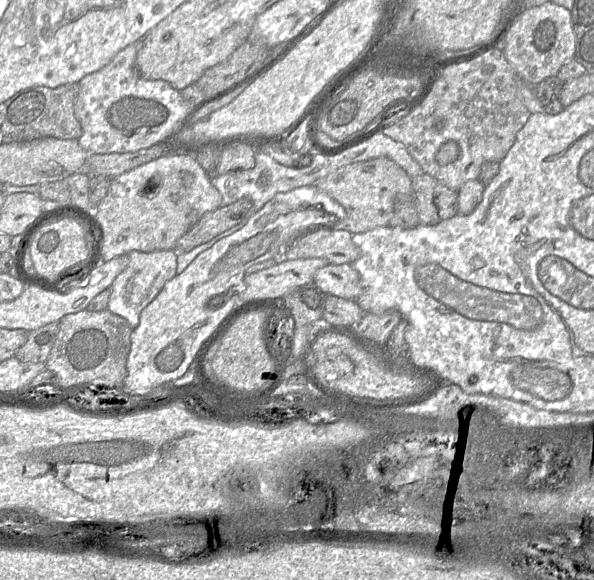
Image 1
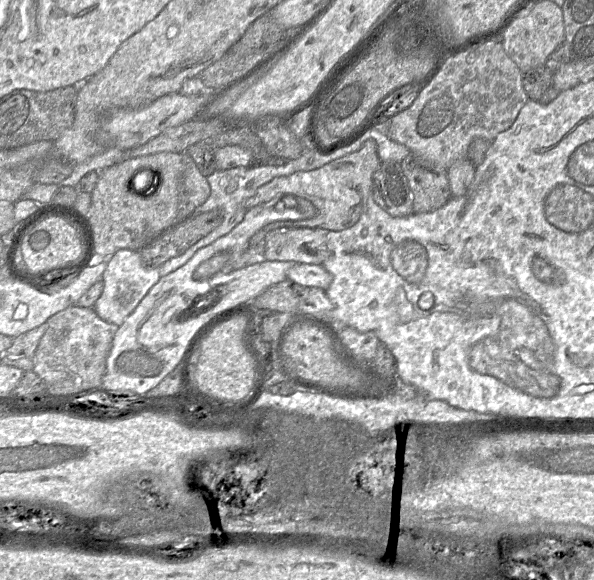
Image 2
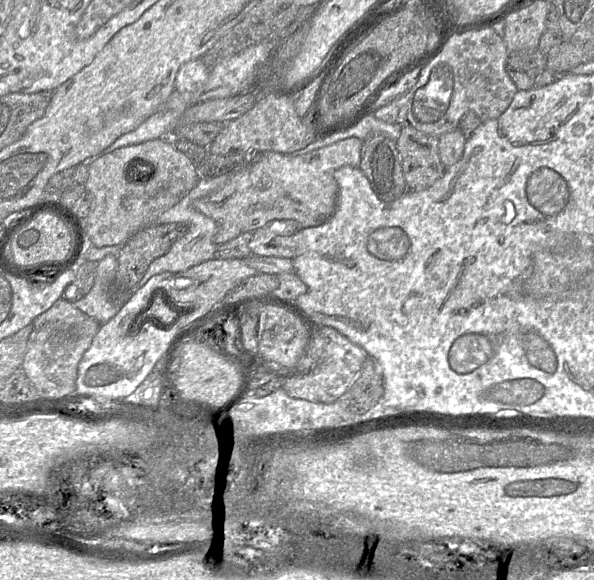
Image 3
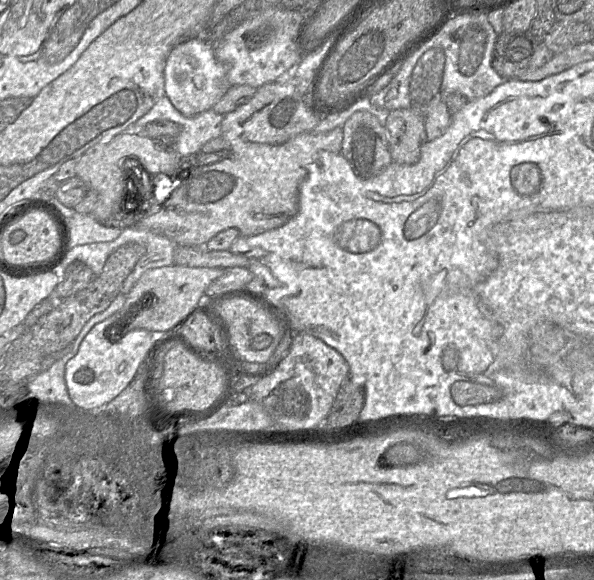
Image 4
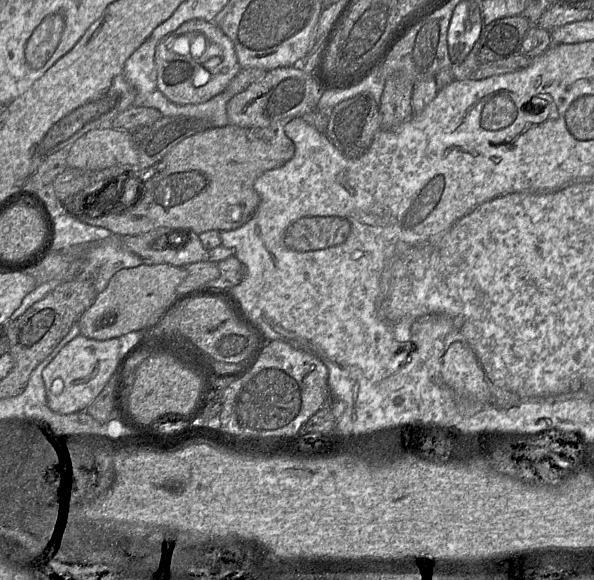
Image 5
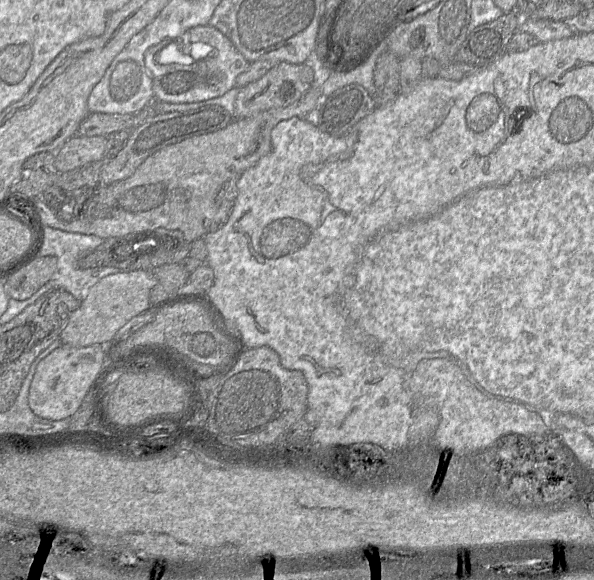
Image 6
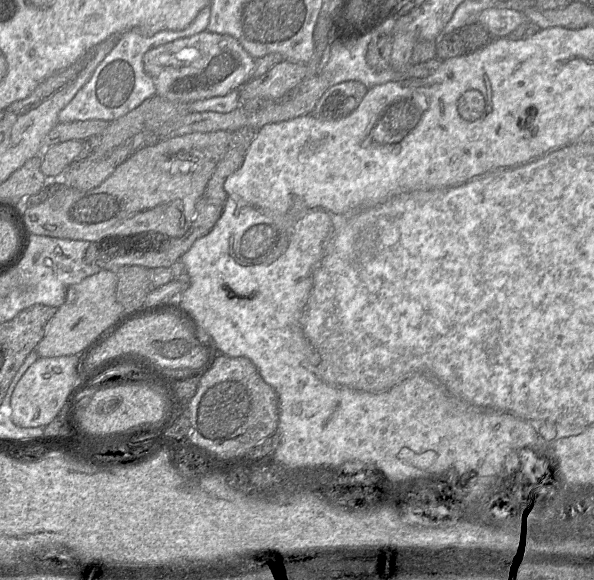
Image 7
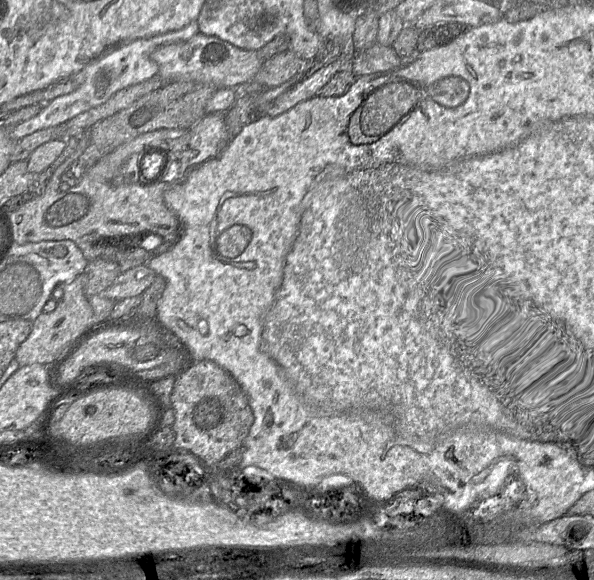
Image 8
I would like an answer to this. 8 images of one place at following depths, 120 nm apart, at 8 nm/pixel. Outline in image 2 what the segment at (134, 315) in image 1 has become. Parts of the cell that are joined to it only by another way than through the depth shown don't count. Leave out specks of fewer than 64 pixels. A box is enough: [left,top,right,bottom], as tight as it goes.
[93,249,160,326]

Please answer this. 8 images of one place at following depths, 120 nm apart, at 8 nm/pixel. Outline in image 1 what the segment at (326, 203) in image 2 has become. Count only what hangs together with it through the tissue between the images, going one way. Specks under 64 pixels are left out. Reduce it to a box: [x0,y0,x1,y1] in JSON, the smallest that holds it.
[312,157,413,234]

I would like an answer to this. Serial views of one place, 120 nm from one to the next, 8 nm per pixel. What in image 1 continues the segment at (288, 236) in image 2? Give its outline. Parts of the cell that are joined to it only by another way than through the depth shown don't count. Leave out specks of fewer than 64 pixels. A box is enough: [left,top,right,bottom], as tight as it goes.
[285,228,360,265]

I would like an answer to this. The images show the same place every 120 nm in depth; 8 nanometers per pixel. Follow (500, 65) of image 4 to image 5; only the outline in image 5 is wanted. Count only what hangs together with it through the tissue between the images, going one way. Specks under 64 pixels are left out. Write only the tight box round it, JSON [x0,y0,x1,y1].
[477,15,531,65]

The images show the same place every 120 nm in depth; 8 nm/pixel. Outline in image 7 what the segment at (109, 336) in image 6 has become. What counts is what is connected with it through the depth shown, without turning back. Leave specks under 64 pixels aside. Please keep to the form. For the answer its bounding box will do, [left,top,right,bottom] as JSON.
[35,269,133,358]

